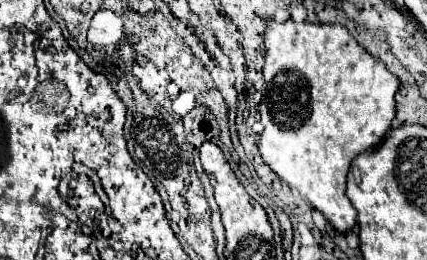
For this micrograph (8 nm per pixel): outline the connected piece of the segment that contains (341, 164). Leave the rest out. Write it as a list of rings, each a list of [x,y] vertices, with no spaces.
[[[288,19],[282,25],[270,21],[266,25],[266,65],[264,65],[264,97],[258,105],[264,131],[260,135],[260,155],[266,163],[276,163],[272,171],[288,183],[290,189],[300,191],[308,203],[320,211],[332,227],[346,235],[356,227],[356,209],[344,195],[346,175],[352,159],[362,151],[368,151],[382,143],[392,129],[396,115],[394,95],[400,87],[400,79],[392,75],[382,61],[370,57],[356,39],[342,25],[316,25],[294,23]]]

